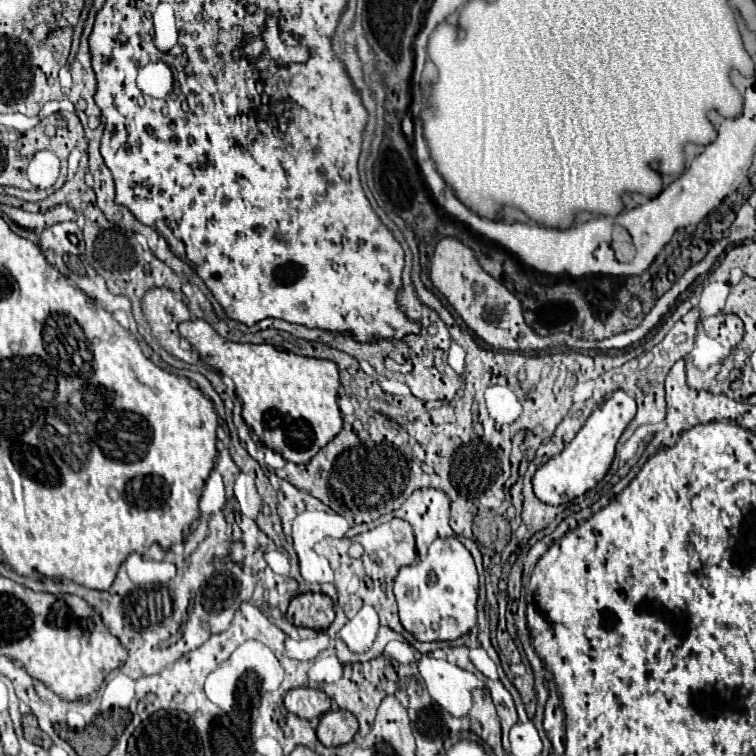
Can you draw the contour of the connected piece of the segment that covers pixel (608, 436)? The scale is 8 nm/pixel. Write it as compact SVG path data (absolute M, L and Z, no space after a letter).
M623 392L623 426L613 426L613 422L619 422L621 404L611 394L607 394L603 398L603 402L597 404L597 408L591 412L591 416L583 424L583 428L577 432L577 436L571 440L571 444L535 472L535 476L533 476L535 496L545 504L559 506L559 504L571 502L573 498L595 488L595 484L599 480L603 480L603 476L607 474L607 470L615 458L617 440L623 434L623 430L627 428L627 424L633 420L635 412L637 412L635 400Z

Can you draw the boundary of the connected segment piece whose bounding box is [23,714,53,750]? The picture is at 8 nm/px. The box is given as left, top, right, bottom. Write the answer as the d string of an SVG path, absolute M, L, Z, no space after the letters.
M25 714L23 716L23 736L29 742L33 742L33 744L37 744L37 746L41 746L45 750L49 750L51 744L53 744L51 738L37 726L37 718L33 714Z

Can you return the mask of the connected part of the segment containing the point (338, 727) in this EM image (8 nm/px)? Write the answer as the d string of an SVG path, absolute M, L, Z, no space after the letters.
M329 710L321 716L317 726L317 738L325 746L349 744L359 730L357 718L347 710Z

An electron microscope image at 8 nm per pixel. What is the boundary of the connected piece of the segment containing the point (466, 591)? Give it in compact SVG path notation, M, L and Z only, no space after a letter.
M455 536L435 540L423 562L401 568L393 592L403 628L419 642L457 640L477 624L479 576L469 550Z

